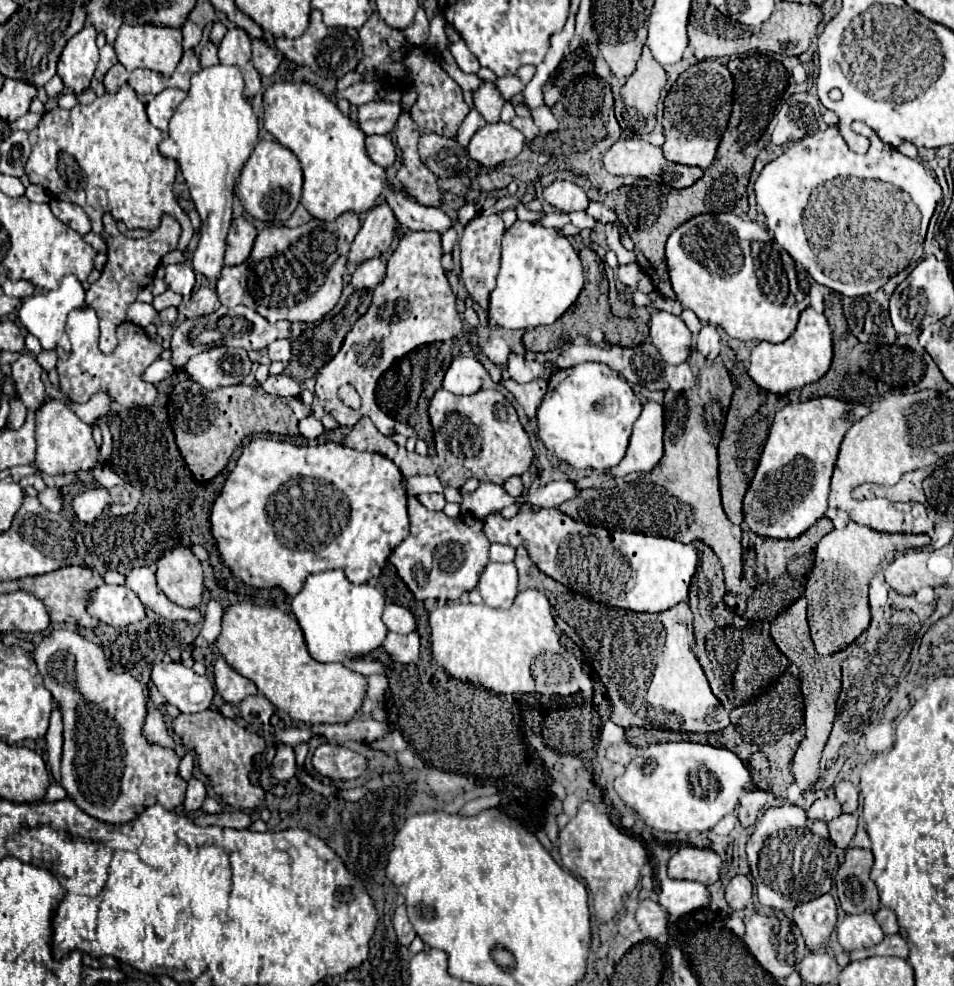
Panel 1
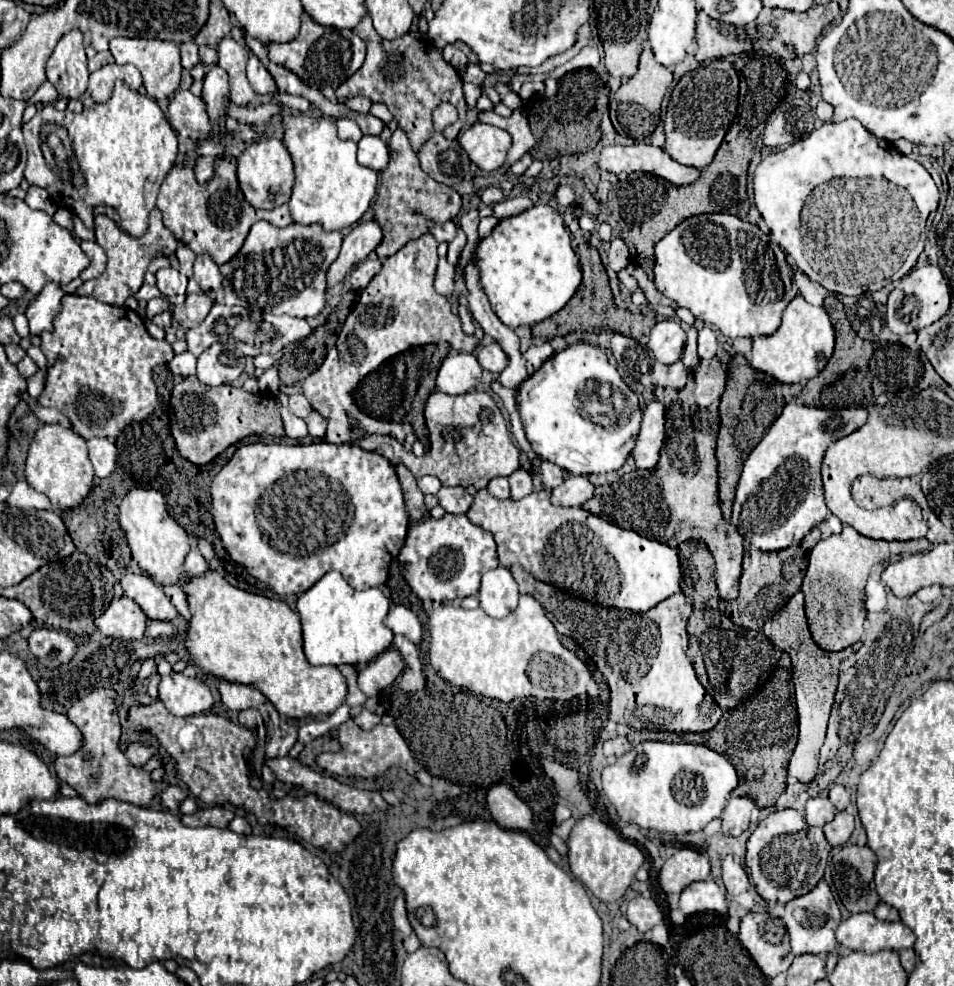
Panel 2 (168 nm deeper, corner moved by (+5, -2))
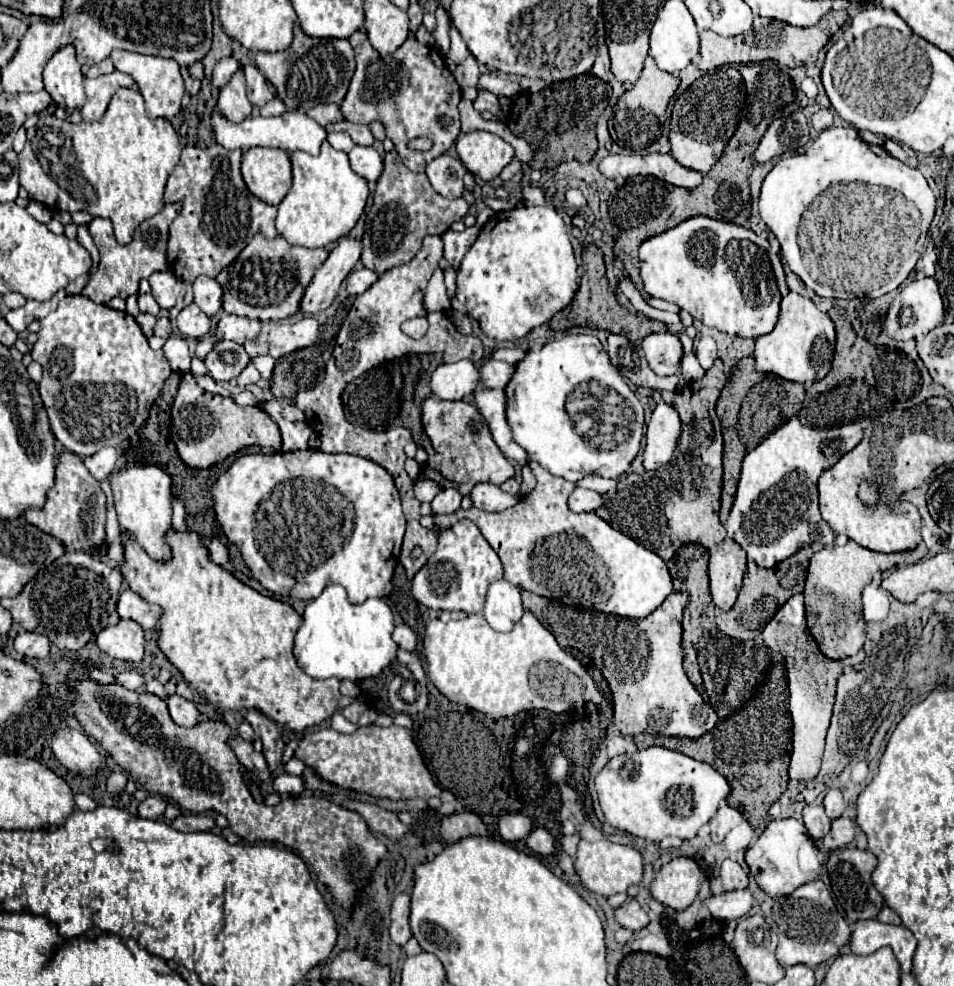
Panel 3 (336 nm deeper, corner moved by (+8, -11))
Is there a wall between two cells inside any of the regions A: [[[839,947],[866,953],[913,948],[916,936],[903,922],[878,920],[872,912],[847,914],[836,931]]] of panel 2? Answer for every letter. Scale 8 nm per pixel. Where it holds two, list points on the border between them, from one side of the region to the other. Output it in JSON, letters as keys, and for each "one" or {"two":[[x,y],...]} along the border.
{"A":"one"}

